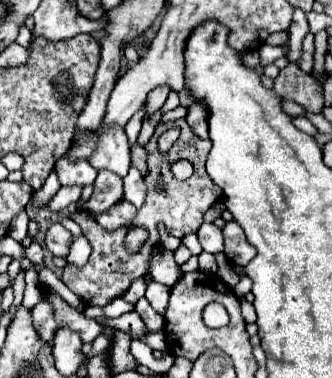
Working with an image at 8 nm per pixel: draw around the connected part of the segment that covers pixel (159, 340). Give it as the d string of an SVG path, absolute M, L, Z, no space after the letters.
M164 331L150 333L150 335L146 335L142 341L148 343L152 349L160 349L160 351L164 351L164 349L168 347L168 343L166 343L166 333L164 333Z

